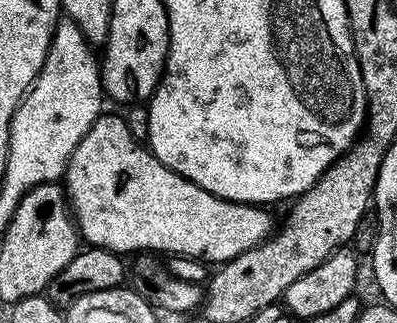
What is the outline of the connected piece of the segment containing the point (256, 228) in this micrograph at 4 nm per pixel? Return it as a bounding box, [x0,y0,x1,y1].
[65,112,272,264]

